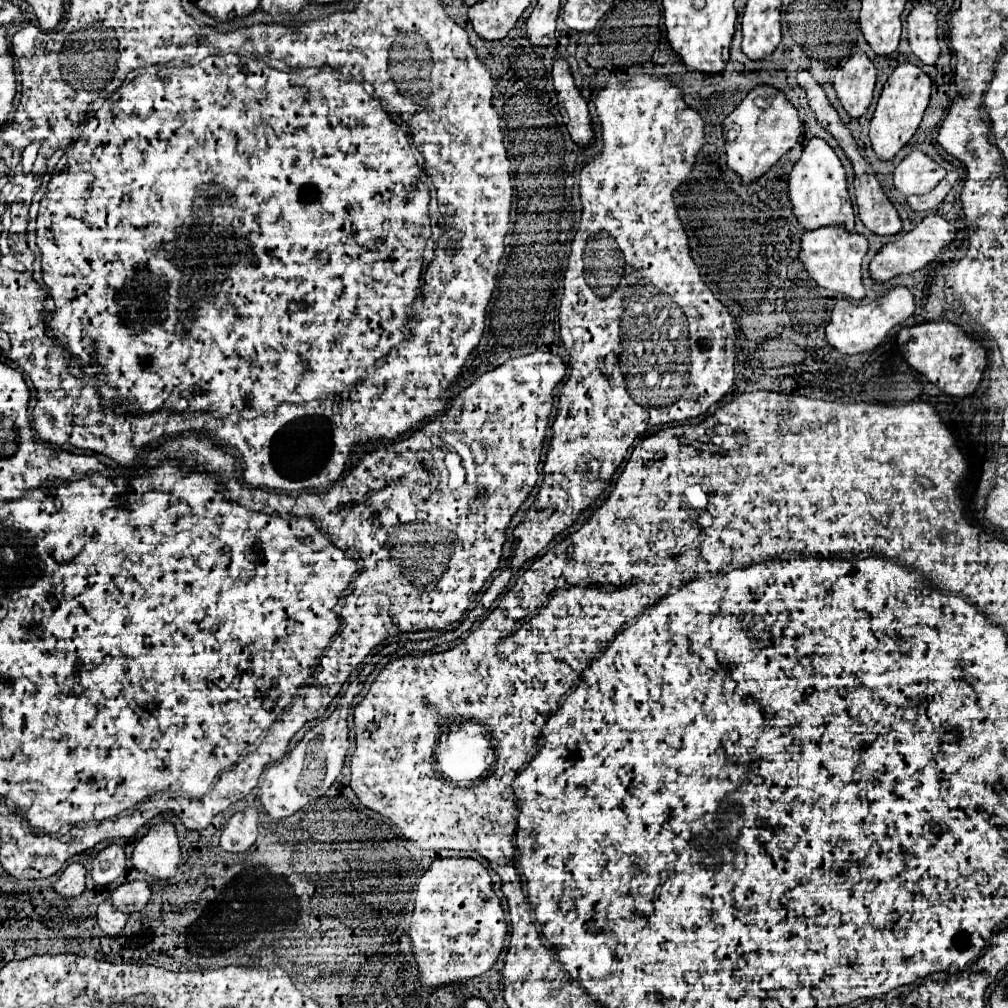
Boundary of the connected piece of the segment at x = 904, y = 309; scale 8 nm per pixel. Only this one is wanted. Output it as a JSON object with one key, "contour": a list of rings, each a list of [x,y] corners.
{"contour":[[[896,285],[888,289],[882,297],[866,303],[866,305],[854,305],[850,299],[838,299],[830,323],[826,327],[826,341],[838,349],[840,353],[856,355],[856,353],[866,353],[880,345],[884,337],[890,333],[890,329],[902,321],[906,321],[914,313],[914,297],[908,287]]]}

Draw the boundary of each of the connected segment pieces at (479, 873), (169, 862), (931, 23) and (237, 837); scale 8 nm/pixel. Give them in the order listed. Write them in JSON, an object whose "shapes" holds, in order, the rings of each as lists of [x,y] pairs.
{"shapes":[[[[438,857],[416,885],[416,905],[408,935],[422,985],[466,981],[492,967],[506,941],[506,921],[486,867],[470,857]]],[[[160,821],[150,827],[148,833],[136,843],[132,853],[132,865],[158,879],[174,877],[178,863],[180,845],[176,829],[170,821]]],[[[932,3],[916,5],[908,15],[908,41],[922,63],[934,65],[940,55],[938,47],[938,7]]],[[[246,807],[240,813],[234,813],[228,821],[228,825],[222,831],[220,847],[224,851],[246,851],[258,837],[258,825],[260,825],[260,809],[258,807]]]]}

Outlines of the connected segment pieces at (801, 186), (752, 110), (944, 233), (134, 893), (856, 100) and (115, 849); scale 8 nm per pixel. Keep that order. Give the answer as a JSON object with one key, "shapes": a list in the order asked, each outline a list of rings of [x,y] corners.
{"shapes":[[[[812,137],[804,147],[800,159],[796,161],[790,179],[788,195],[792,201],[792,211],[800,225],[806,229],[818,229],[824,225],[844,225],[846,231],[854,229],[854,209],[848,193],[846,171],[834,149],[820,137]]],[[[758,85],[750,89],[740,105],[724,119],[728,167],[736,171],[744,183],[750,183],[752,175],[764,175],[762,171],[768,171],[788,149],[798,143],[802,133],[800,127],[798,109],[780,89],[772,85]]],[[[928,215],[924,217],[912,231],[900,235],[896,241],[890,241],[886,243],[876,255],[874,259],[870,261],[870,277],[876,279],[876,281],[888,281],[896,275],[902,275],[902,273],[912,273],[916,269],[922,269],[924,265],[928,265],[930,261],[936,259],[938,251],[942,247],[946,247],[956,235],[956,229],[952,227],[950,221],[946,221],[944,217],[940,215]]],[[[128,881],[112,893],[112,903],[118,911],[134,913],[144,909],[150,897],[152,897],[152,889],[148,881]]],[[[866,53],[852,55],[836,73],[834,89],[850,117],[860,117],[872,103],[876,67]]],[[[108,845],[92,861],[92,879],[96,885],[108,885],[126,869],[126,853],[120,845]]]]}

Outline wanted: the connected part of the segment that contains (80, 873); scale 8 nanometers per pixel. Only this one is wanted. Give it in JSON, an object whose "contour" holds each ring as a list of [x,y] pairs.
{"contour":[[[70,863],[60,879],[54,883],[56,893],[60,893],[62,897],[76,897],[84,891],[84,879],[86,879],[86,869],[82,863]]]}

